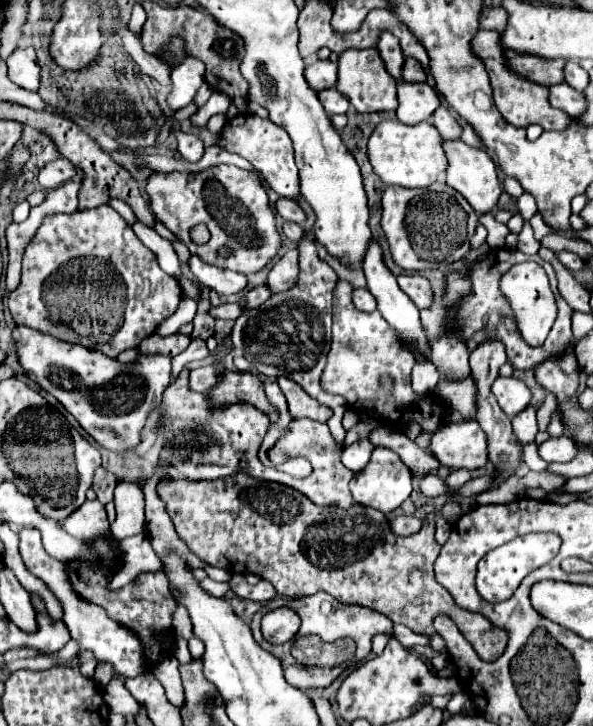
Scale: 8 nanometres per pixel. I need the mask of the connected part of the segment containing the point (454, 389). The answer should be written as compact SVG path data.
M471 377L465 379L465 383L449 383L447 379L441 379L437 393L441 393L445 399L449 399L451 407L461 411L461 415L465 419L469 419L473 415L473 411L477 407L473 407L473 383Z

